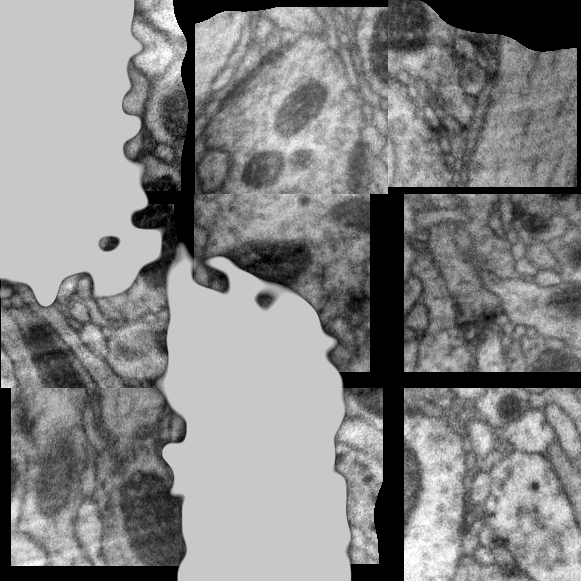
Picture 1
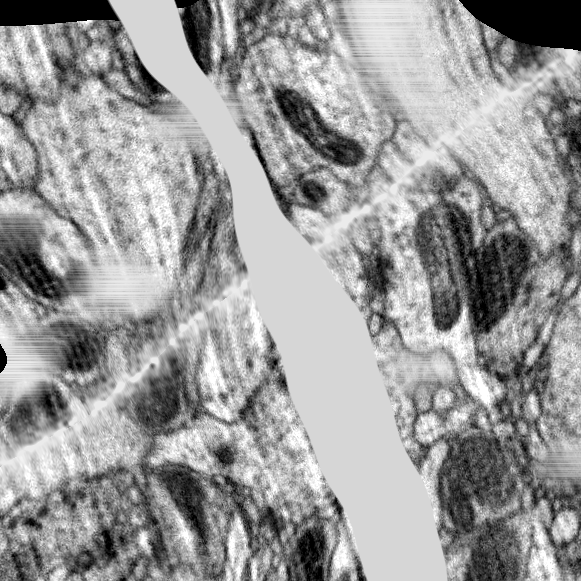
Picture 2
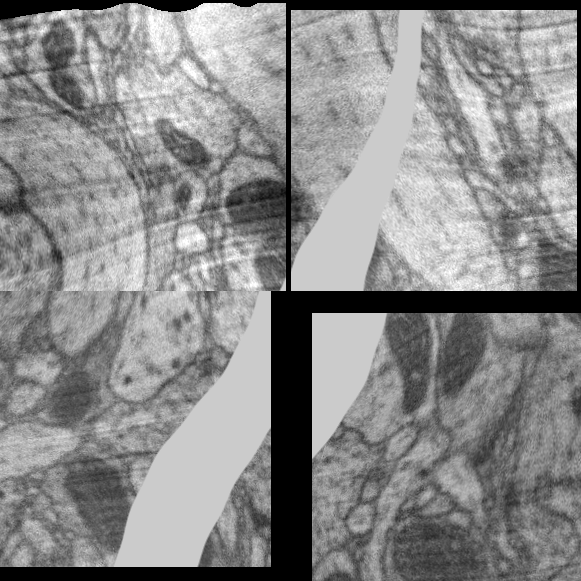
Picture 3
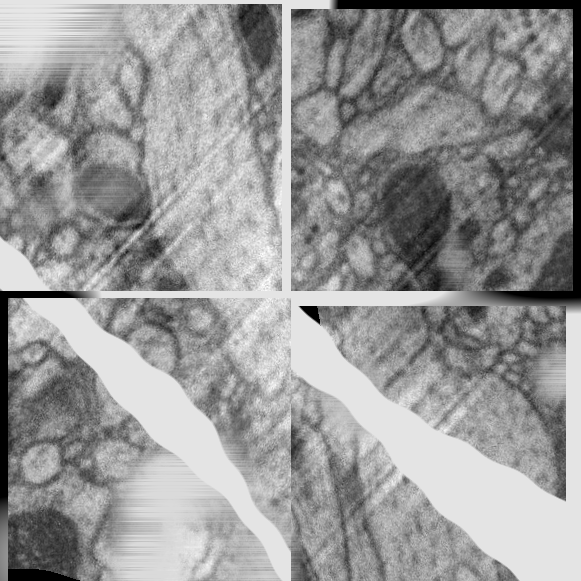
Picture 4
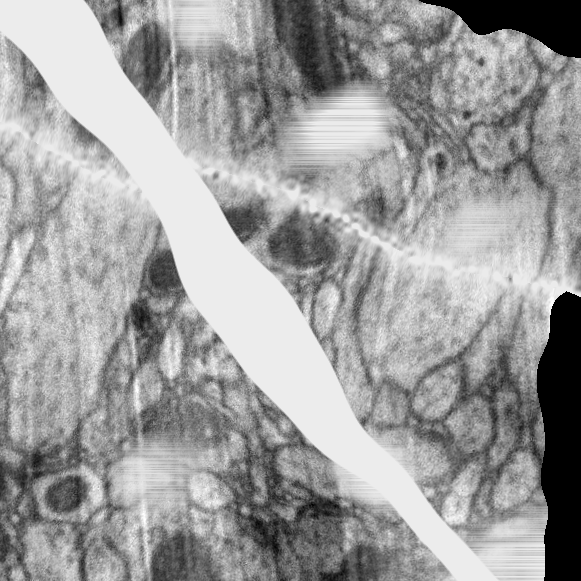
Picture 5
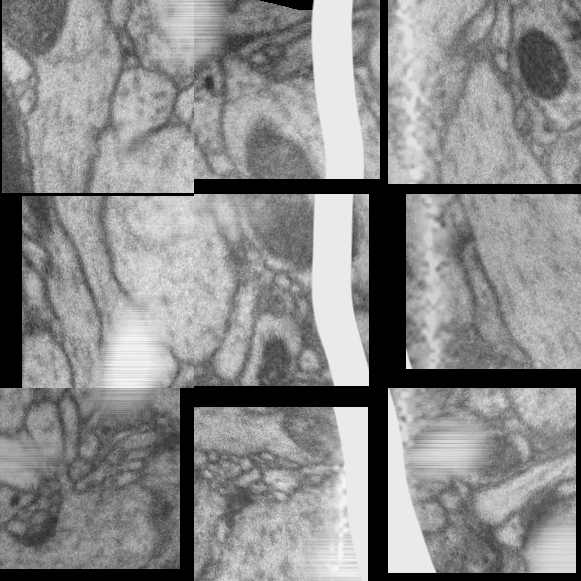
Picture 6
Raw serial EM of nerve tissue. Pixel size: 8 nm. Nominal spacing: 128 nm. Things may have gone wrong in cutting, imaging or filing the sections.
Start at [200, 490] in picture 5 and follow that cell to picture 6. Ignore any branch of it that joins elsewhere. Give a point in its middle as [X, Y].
[283, 480]

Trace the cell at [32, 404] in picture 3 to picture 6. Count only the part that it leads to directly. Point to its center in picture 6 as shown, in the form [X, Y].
[89, 388]

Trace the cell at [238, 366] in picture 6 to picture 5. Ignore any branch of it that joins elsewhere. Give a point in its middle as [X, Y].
[327, 299]

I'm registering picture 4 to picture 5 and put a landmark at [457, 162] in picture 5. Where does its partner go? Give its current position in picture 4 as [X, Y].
[503, 384]

